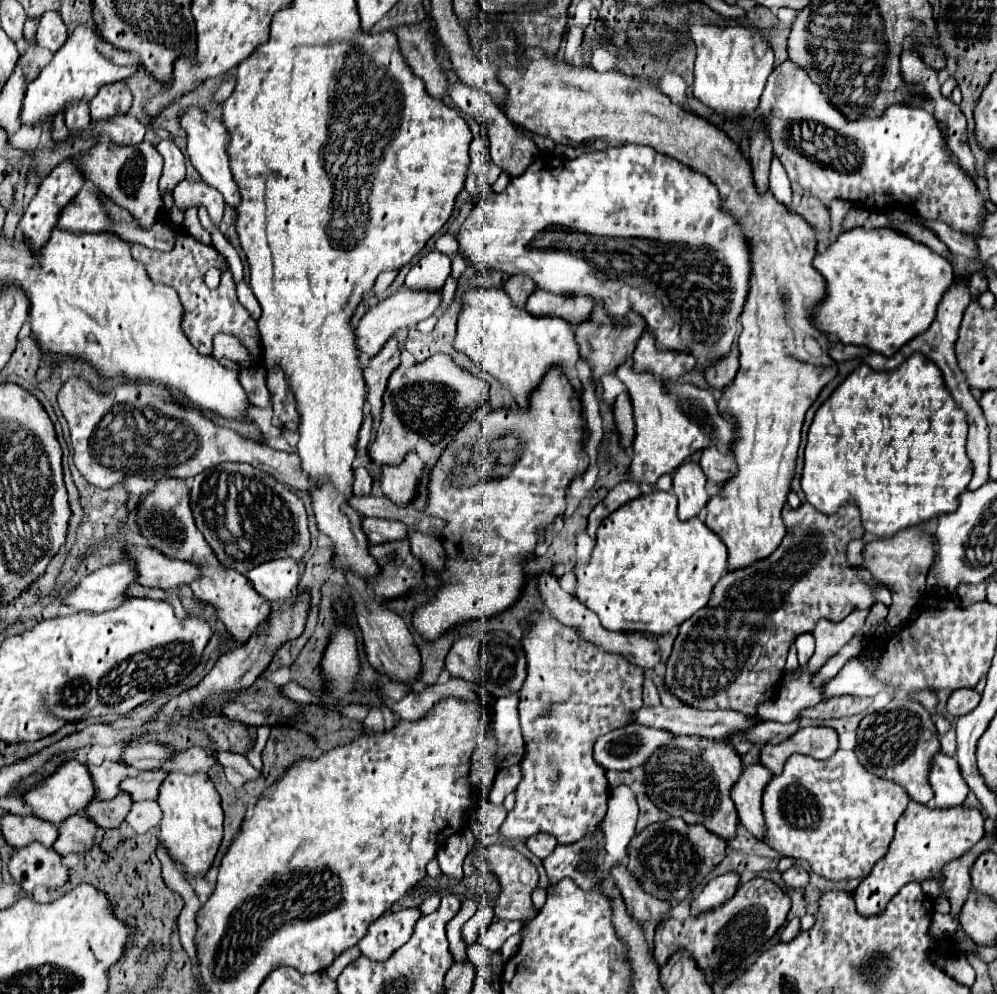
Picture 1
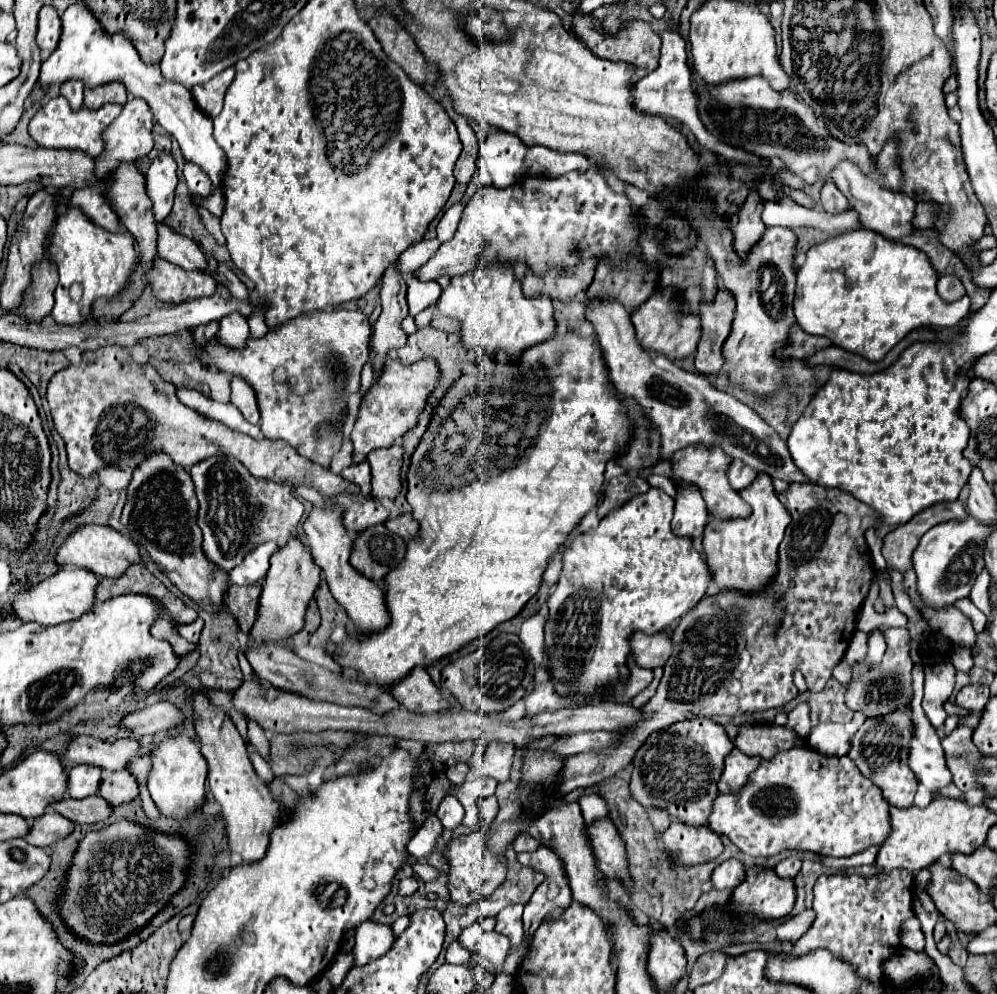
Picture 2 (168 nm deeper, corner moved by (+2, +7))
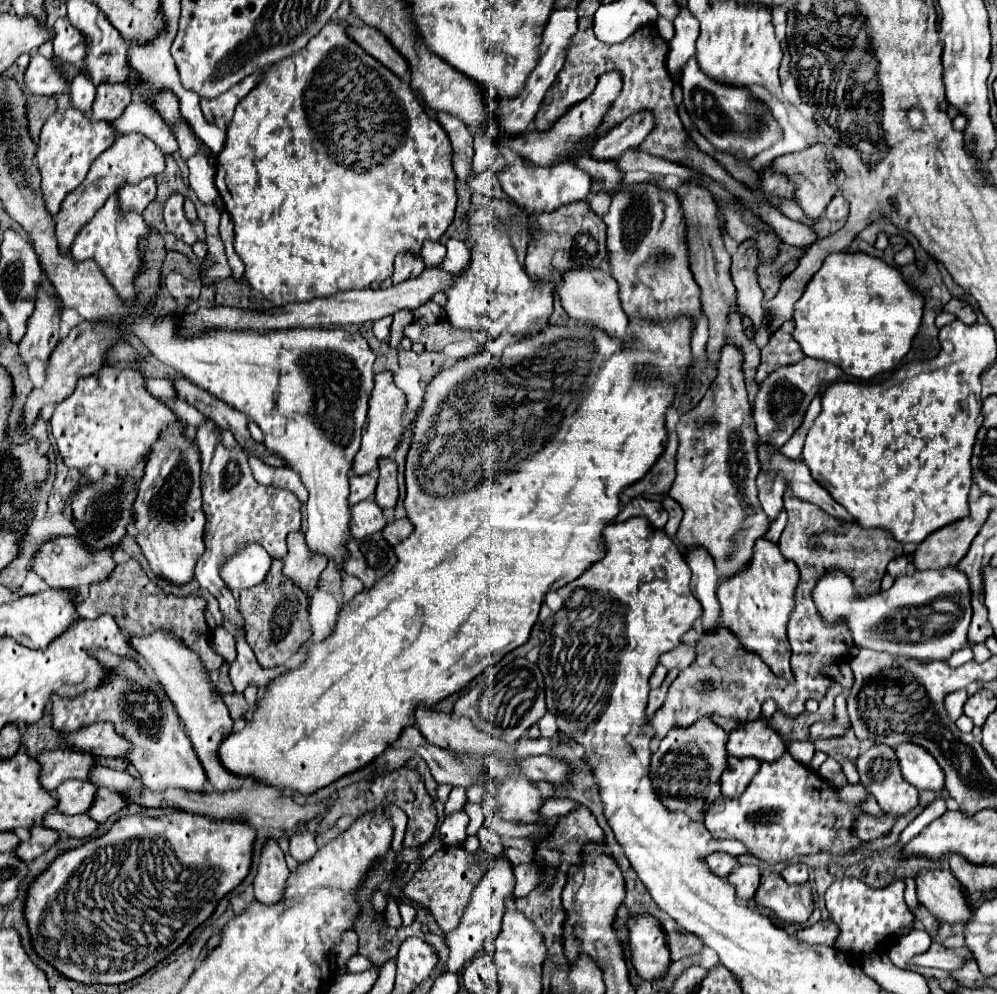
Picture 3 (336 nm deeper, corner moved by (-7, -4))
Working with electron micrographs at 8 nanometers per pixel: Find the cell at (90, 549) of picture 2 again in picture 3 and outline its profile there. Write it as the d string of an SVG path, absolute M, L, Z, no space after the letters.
M64 536L64 538L44 542L34 552L30 570L38 574L52 588L64 588L64 590L74 588L86 592L90 582L98 582L100 578L106 578L112 572L112 566L114 566L114 558L112 554L108 554L108 550L106 554L88 554L88 550L84 550L84 546L76 542L76 536Z

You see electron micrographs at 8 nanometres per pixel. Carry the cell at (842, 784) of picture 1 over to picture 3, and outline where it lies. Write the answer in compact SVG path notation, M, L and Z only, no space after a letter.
M788 752L780 756L776 762L762 762L760 770L744 790L744 794L728 798L728 796L718 796L708 810L704 812L704 826L712 834L712 838L722 840L740 840L754 856L758 856L762 862L786 862L792 856L802 856L802 854L818 854L818 852L830 852L830 854L844 854L852 852L856 848L862 848L864 844L852 834L852 822L862 810L858 808L868 792L864 786L856 784L846 784L844 788L836 790L832 788L826 780L822 780L818 774L796 762Z

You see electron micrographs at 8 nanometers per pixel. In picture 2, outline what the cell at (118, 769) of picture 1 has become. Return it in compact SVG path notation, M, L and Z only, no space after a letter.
M75 765L69 771L69 797L83 799L99 793L101 769L93 765Z

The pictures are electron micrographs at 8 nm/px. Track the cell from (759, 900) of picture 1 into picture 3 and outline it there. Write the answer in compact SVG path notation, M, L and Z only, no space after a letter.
M762 872L756 902L758 906L772 910L782 922L806 922L814 910L810 884L792 886L776 872Z

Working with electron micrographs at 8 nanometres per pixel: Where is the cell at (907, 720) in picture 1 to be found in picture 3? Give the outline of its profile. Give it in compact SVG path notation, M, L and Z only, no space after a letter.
M872 746L864 754L860 754L860 758L856 760L856 770L860 774L862 786L868 790L868 794L872 794L878 800L880 808L886 814L904 816L914 806L918 806L918 790L914 786L910 786L908 782L904 782L904 778L900 778L900 766L896 762L894 748L890 748L890 746Z

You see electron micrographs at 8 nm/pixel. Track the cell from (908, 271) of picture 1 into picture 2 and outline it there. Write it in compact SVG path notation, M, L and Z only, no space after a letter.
M855 229L813 245L807 251L807 259L797 271L793 311L803 331L829 337L833 345L859 353L869 361L881 361L909 331L921 325L953 327L970 313L971 300L968 295L954 304L941 301L937 295L937 277L939 271L923 251L893 243L871 229Z

